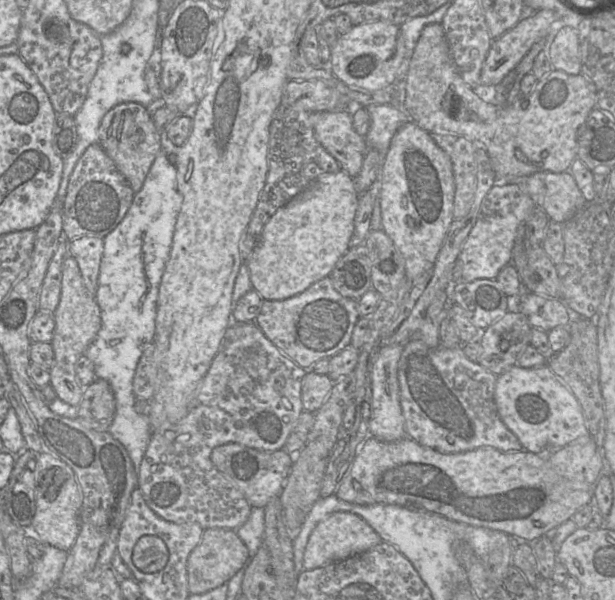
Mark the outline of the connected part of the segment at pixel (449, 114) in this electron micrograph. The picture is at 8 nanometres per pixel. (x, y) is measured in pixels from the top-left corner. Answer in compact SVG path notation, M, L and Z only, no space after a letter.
M441 23L425 26L414 48L404 83L403 109L408 119L428 133L460 135L475 145L483 145L498 180L517 178L537 172L566 172L577 158L577 132L589 113L597 107L597 91L594 83L583 74L570 75L552 70L538 80L527 96L520 96L511 105L501 108L481 100L459 74L445 38Z

